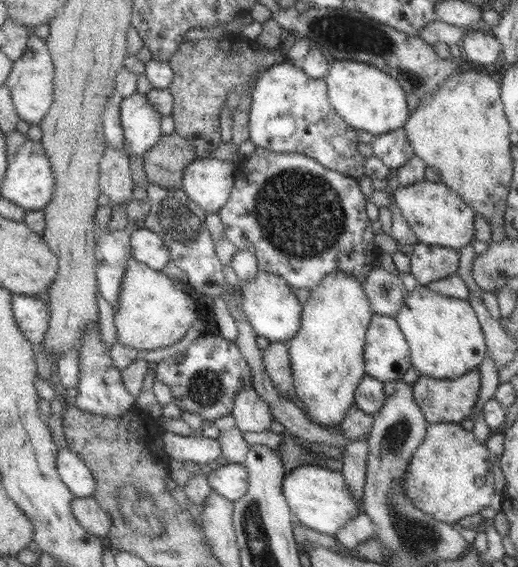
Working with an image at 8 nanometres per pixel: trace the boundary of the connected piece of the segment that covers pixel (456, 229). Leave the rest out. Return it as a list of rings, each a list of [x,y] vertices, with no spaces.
[[[422,180],[408,186],[398,186],[393,192],[394,204],[400,209],[418,241],[459,250],[473,238],[473,210],[456,192],[442,182]]]

